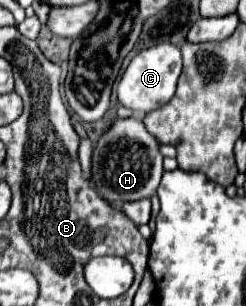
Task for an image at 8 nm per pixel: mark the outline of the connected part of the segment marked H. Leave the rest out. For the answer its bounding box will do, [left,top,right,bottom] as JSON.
[92,117,164,225]

